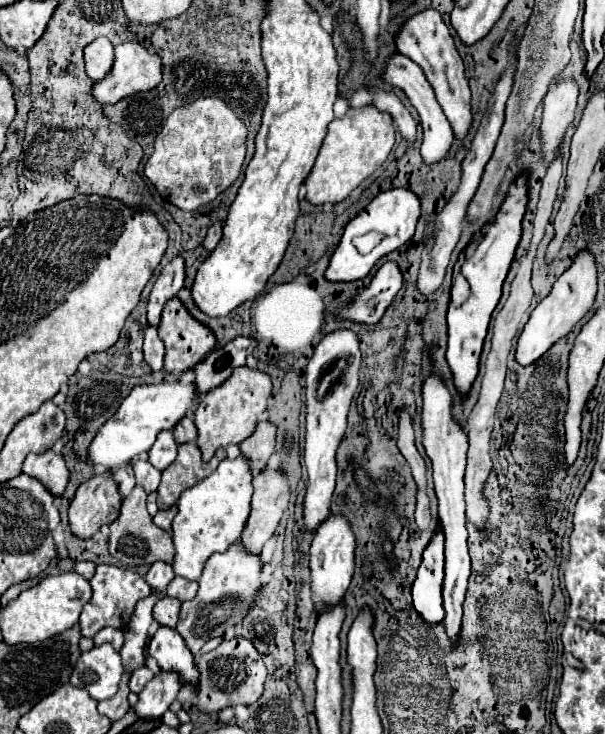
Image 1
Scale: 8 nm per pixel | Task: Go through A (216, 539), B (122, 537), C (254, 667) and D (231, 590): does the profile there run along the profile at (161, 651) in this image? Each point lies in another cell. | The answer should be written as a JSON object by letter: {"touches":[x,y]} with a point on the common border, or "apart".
{"A":"apart","B":"apart","C":{"touches":[197,673]},"D":{"touches":[184,643]}}

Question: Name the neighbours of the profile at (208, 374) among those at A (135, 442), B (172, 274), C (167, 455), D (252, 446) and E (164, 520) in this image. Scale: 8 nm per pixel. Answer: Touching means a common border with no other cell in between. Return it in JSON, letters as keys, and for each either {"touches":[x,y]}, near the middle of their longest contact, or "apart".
{"A":{"touches":[195,390]},"B":"apart","C":"apart","D":"apart","E":"apart"}

